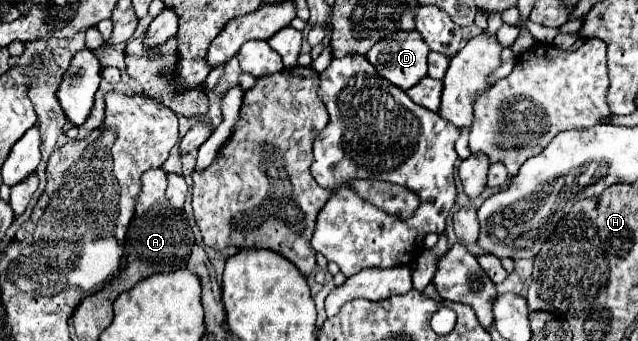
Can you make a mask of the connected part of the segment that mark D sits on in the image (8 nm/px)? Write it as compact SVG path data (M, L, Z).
M395 32L379 40L367 54L375 70L401 90L409 90L427 76L429 48L419 32Z

